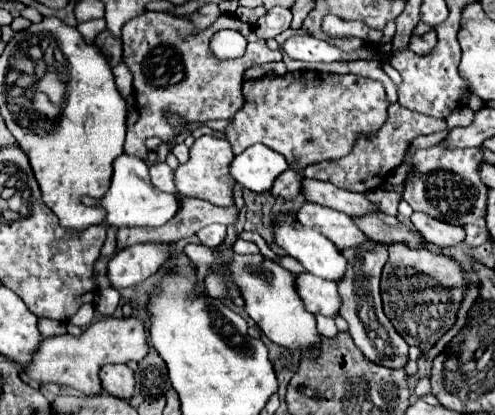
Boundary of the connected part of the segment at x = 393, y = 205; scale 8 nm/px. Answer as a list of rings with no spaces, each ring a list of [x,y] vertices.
[[[373,190],[373,192],[367,192],[367,198],[371,198],[371,202],[375,202],[381,212],[391,214],[391,216],[397,214],[399,194],[395,194],[395,192],[385,192],[385,190]]]

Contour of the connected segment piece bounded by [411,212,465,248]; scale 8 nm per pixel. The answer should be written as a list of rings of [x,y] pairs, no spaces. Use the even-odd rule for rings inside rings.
[[[413,212],[411,214],[411,222],[417,228],[417,232],[431,244],[437,246],[457,246],[459,242],[465,240],[465,230],[461,226],[453,226],[453,224],[443,224],[439,220],[433,220],[431,216]]]

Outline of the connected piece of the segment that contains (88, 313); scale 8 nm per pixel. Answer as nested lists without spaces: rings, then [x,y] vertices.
[[[84,304],[78,312],[69,319],[69,323],[75,326],[88,326],[94,318],[94,305]]]

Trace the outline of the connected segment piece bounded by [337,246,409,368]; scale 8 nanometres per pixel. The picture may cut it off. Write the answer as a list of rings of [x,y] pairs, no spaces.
[[[379,246],[375,254],[367,254],[367,250],[343,250],[347,254],[349,270],[347,278],[339,282],[339,294],[343,298],[343,318],[349,322],[349,334],[353,336],[357,348],[363,352],[363,356],[377,364],[387,368],[405,368],[409,362],[409,344],[395,332],[389,318],[383,314],[381,306],[381,270],[387,262],[387,246]]]

